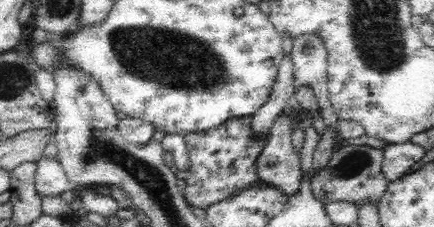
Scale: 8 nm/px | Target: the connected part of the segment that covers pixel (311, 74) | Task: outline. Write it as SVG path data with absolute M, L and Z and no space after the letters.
M300 34L292 42L292 61L294 61L295 87L307 84L316 95L319 108L322 110L325 126L333 130L339 128L339 120L327 89L328 48L321 36L317 34Z

